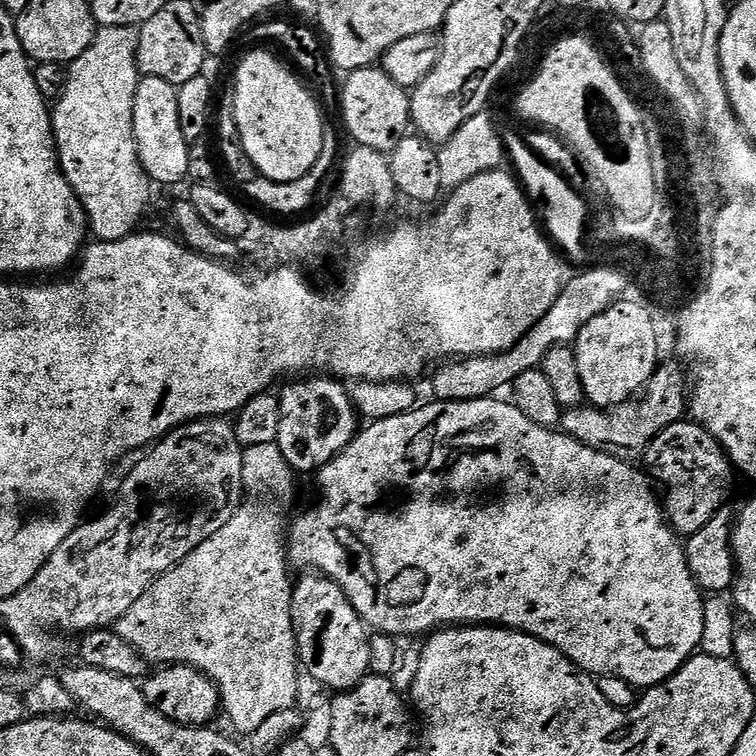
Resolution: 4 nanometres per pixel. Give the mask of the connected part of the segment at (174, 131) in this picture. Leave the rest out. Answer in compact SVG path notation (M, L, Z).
M141 78L134 94L134 142L138 146L138 158L142 162L142 170L148 175L153 185L180 184L187 181L190 170L190 148L182 135L182 121L178 119L177 85L165 82L162 78Z

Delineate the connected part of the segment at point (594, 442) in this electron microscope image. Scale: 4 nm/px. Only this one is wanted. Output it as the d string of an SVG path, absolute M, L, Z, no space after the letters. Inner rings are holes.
M664 362L657 367L656 373L650 378L647 388L644 389L639 398L630 399L624 404L619 404L617 408L581 406L567 409L560 417L559 427L562 429L564 435L572 436L578 442L582 442L591 448L596 448L600 452L610 452L621 458L632 458L635 452L636 455L644 453L648 449L648 443L658 434L662 434L662 430L666 430L666 426L677 424L685 415L685 412L686 388L683 388L676 381L675 366Z

